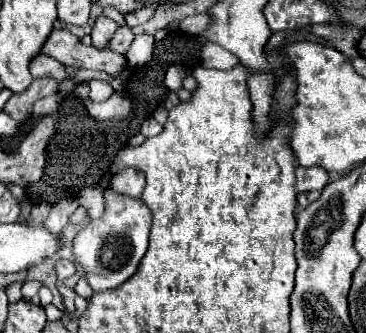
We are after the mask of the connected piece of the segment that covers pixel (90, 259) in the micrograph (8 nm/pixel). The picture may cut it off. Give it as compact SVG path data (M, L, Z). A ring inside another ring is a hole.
M107 188L103 196L105 196L103 216L91 220L73 238L75 262L85 270L93 290L117 288L137 272L137 266L147 252L151 230L151 210L141 198L119 194L113 188Z

